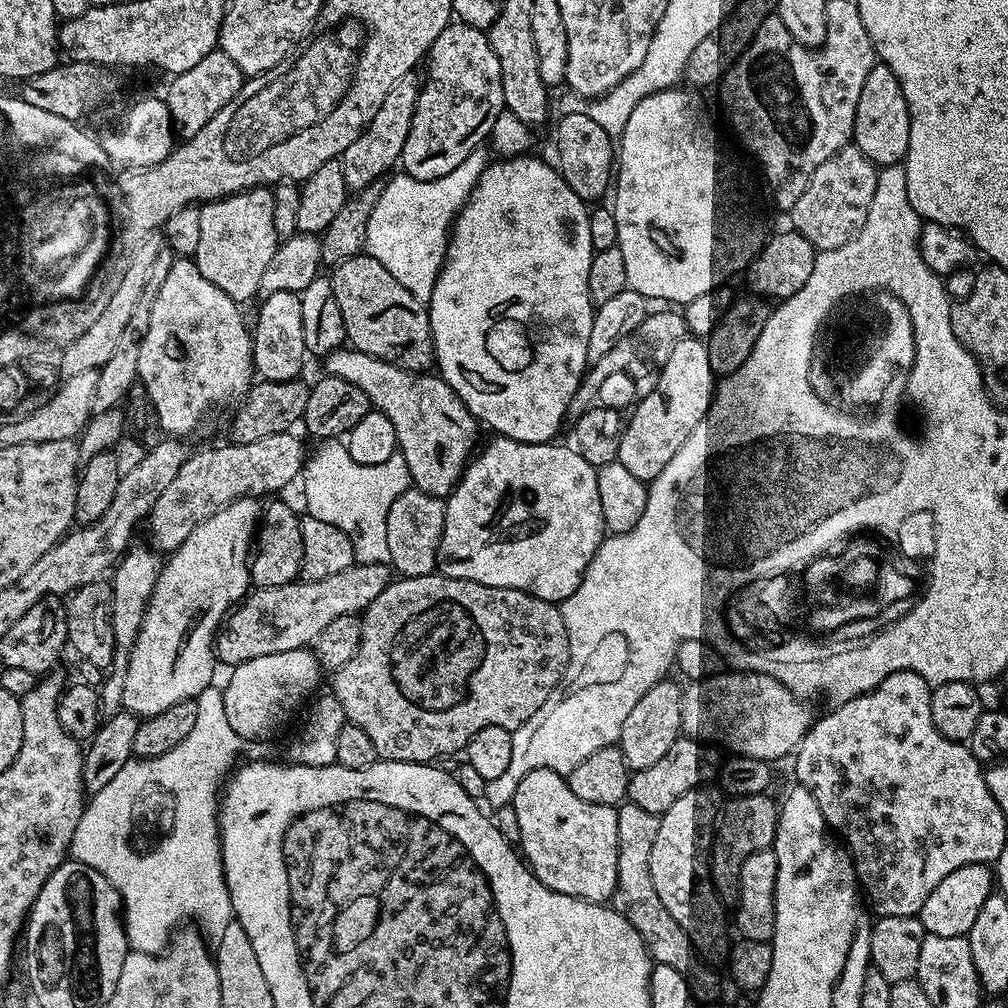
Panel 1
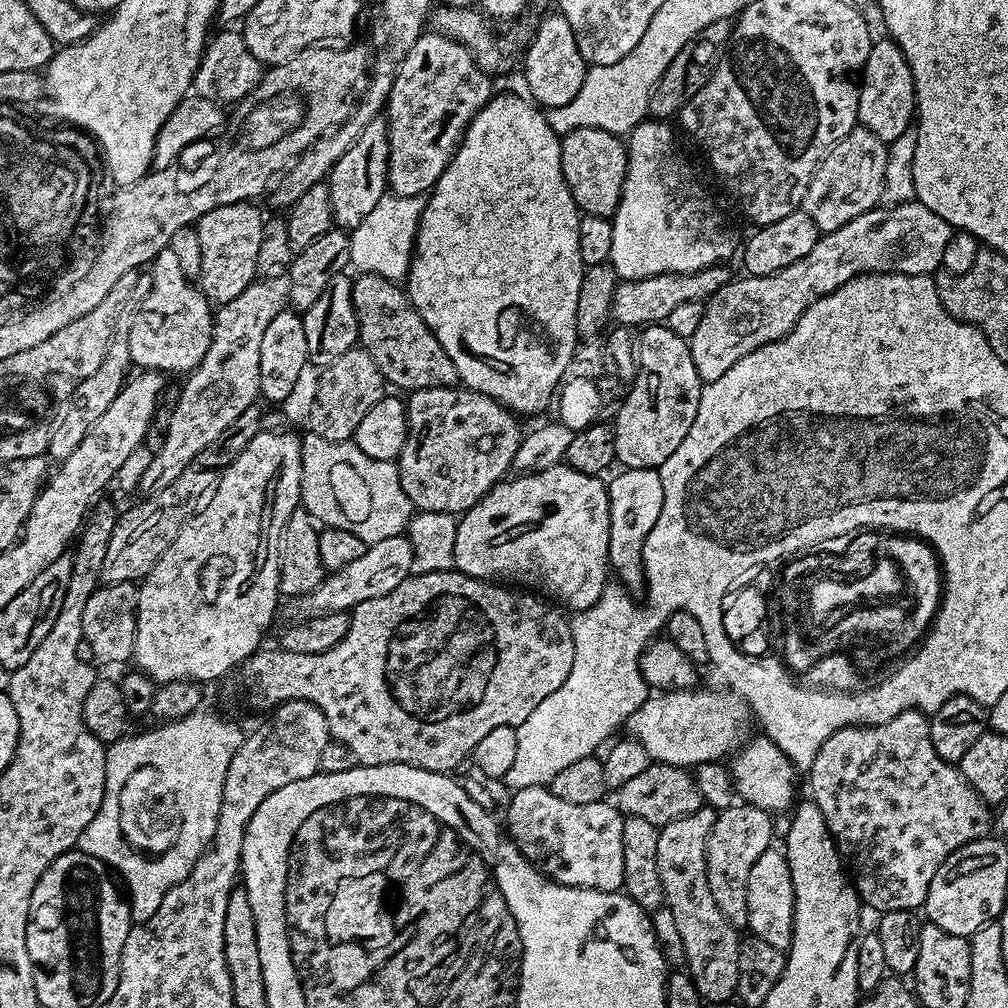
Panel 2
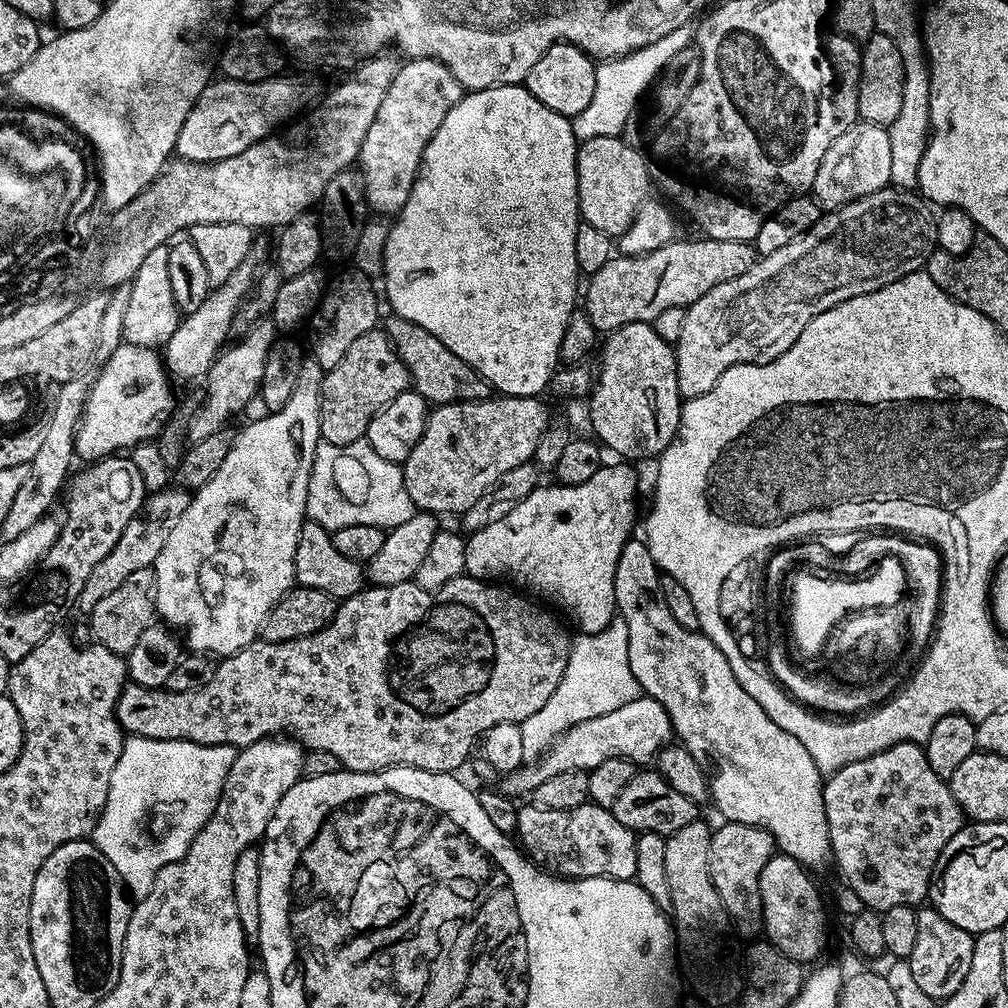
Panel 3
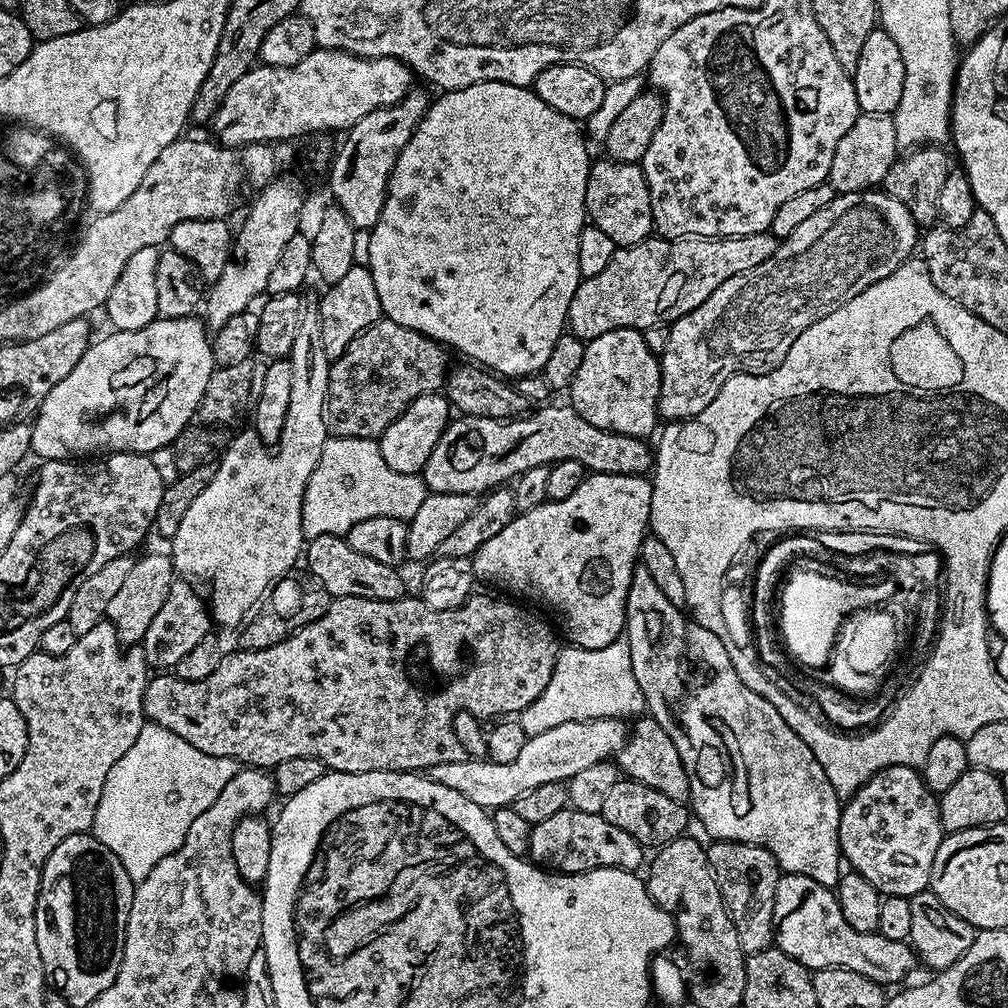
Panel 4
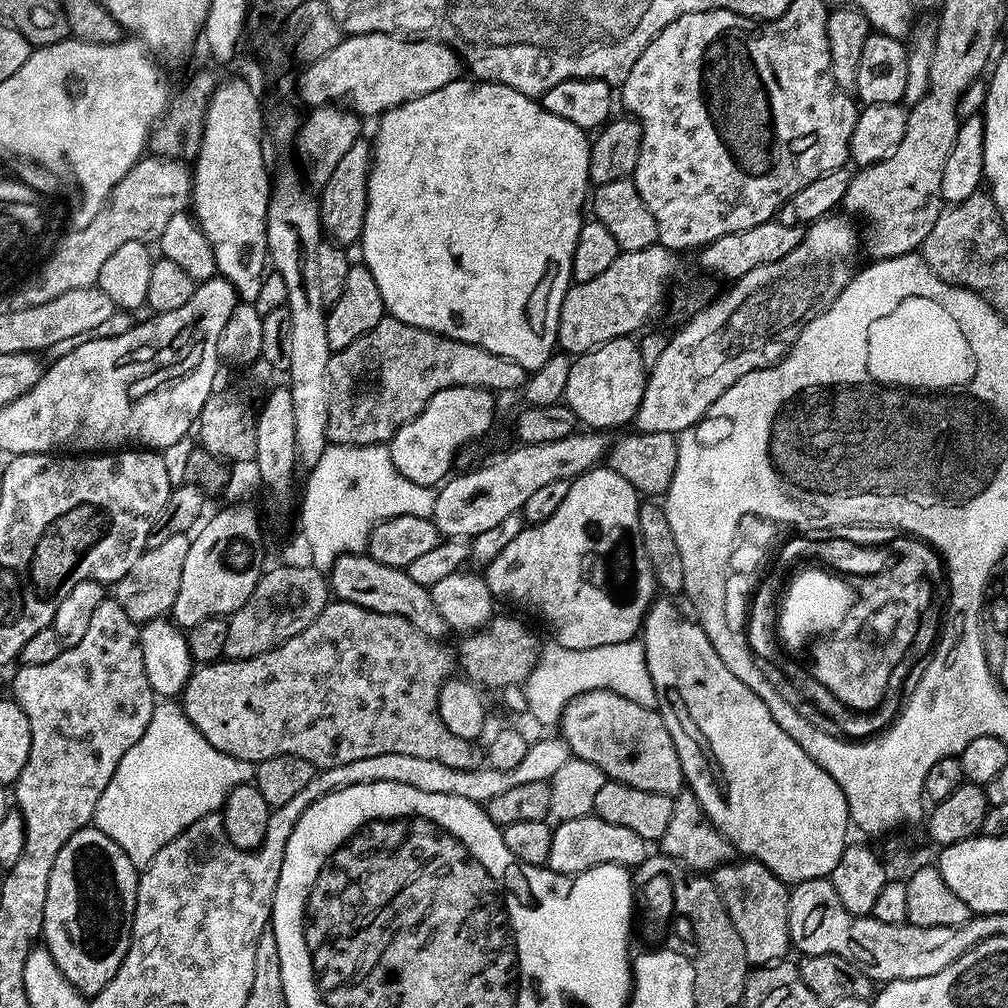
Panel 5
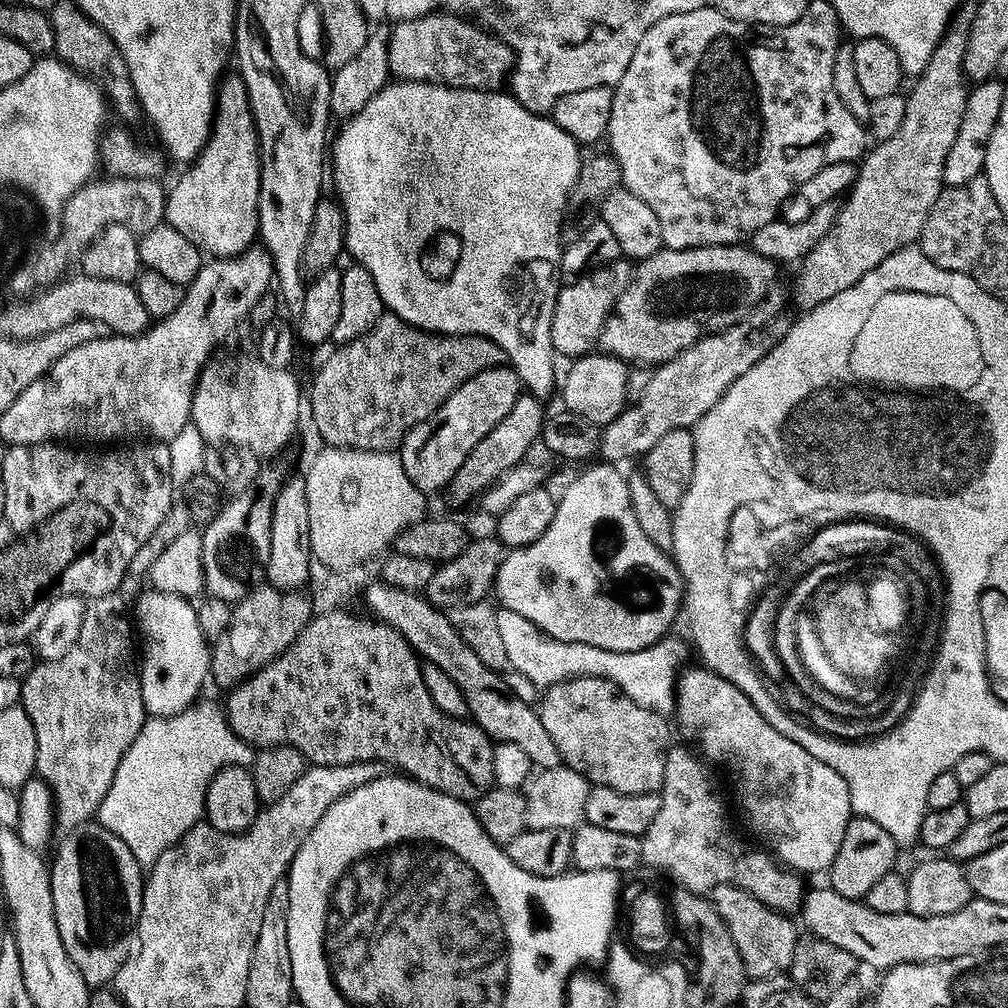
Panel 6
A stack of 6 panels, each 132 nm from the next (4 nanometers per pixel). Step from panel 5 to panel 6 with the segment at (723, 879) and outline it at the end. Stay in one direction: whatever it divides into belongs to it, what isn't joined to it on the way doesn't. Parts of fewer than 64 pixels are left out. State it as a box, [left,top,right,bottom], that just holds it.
[710,886,798,980]

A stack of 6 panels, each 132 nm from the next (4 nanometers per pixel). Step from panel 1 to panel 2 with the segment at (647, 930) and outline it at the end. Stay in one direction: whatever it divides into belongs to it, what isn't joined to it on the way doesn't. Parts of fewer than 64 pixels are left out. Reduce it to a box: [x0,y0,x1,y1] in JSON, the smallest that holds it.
[622,817,684,966]

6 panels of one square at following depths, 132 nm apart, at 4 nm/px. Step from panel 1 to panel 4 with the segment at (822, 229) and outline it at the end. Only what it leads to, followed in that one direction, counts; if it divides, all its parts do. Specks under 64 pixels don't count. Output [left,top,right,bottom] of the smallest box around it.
[827,112,898,193]

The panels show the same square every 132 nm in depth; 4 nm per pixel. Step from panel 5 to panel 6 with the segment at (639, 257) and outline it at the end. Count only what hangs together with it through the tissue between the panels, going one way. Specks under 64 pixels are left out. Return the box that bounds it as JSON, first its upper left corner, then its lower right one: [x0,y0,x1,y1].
[550,258,632,358]

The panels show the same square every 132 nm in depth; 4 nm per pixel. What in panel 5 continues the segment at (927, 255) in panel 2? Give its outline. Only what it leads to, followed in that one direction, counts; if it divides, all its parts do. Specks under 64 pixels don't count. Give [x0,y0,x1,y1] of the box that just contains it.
[634,214,862,434]

